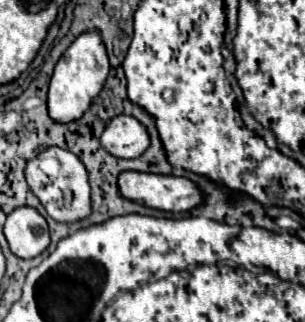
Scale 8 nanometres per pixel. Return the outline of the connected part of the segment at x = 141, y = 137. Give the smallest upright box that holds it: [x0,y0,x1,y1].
[100,115,150,159]

